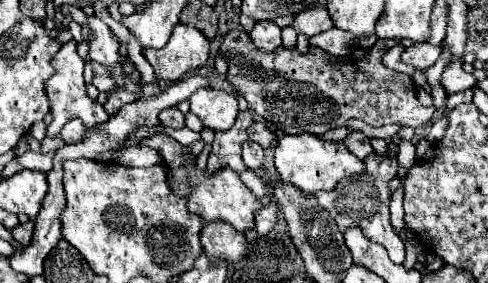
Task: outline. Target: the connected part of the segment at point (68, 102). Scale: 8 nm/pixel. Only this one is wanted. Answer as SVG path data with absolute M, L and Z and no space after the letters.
M69 40L67 44L63 44L61 50L53 56L55 74L53 74L53 78L49 78L45 82L45 90L47 90L47 96L49 96L49 102L51 102L51 114L53 114L53 122L47 126L47 136L59 134L61 128L65 126L65 122L69 122L73 118L81 118L85 122L85 126L103 124L103 122L109 120L103 106L99 102L93 102L85 92L83 66L85 66L85 60L77 54L77 42L75 40Z

